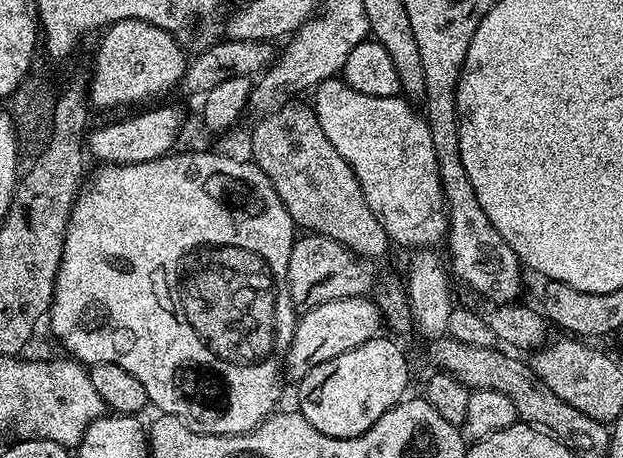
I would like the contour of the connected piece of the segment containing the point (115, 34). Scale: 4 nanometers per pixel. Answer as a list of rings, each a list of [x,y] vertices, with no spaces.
[[[134,18],[112,22],[102,31],[101,37],[103,39],[99,42],[99,51],[95,54],[95,79],[89,82],[89,102],[92,107],[115,106],[118,102],[143,102],[146,98],[155,98],[182,83],[189,58],[179,41],[169,32],[146,20]]]

